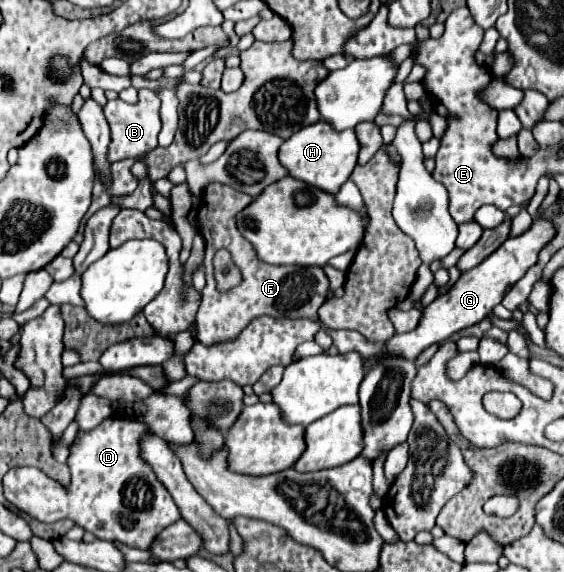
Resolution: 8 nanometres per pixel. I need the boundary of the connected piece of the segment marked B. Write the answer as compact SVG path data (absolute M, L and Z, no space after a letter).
M150 89L138 91L138 103L126 103L122 99L114 99L114 101L108 101L104 105L104 115L110 123L110 133L112 133L112 141L108 145L108 161L110 163L120 161L120 159L140 157L158 145L156 137L162 129L158 109L160 109L160 99Z

